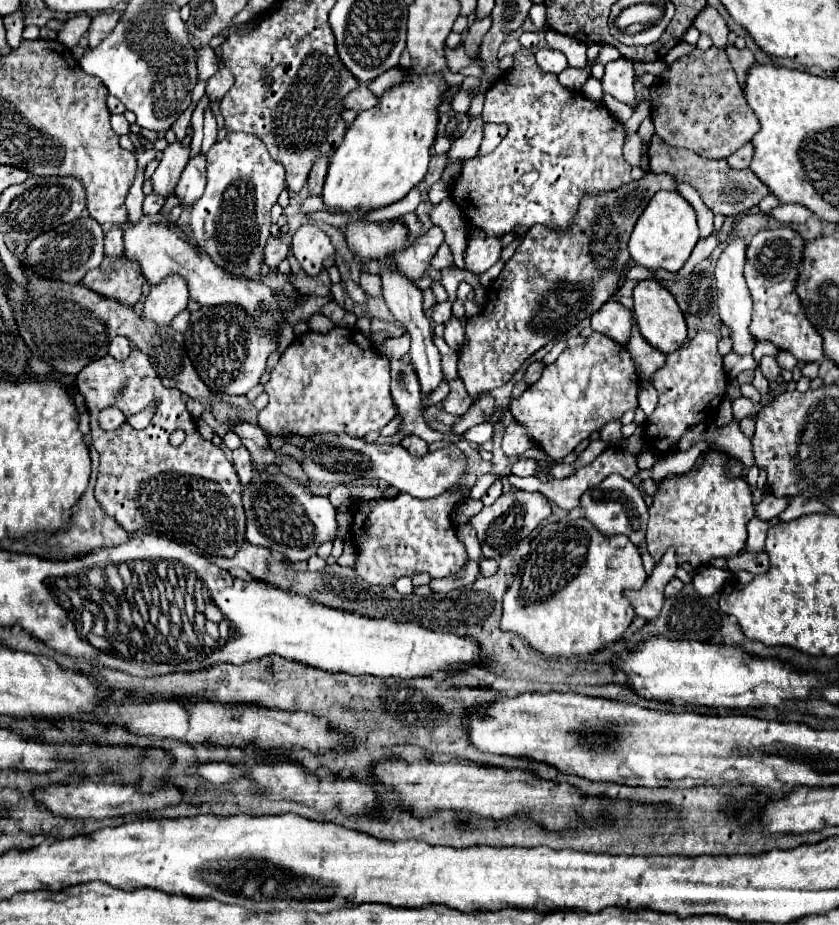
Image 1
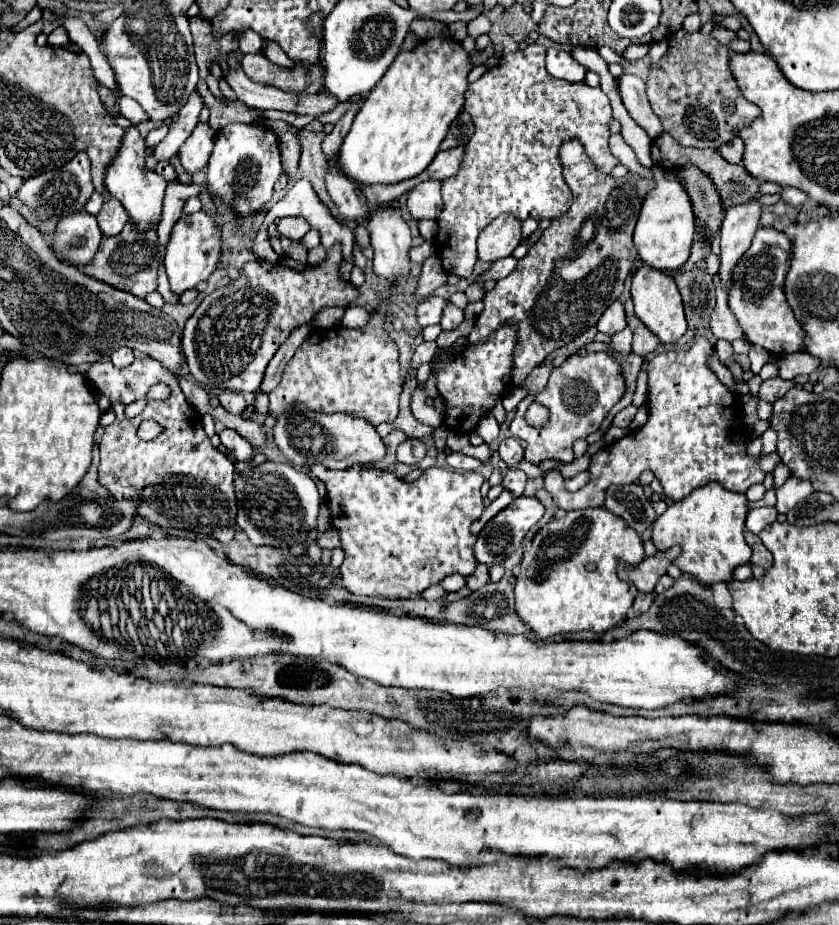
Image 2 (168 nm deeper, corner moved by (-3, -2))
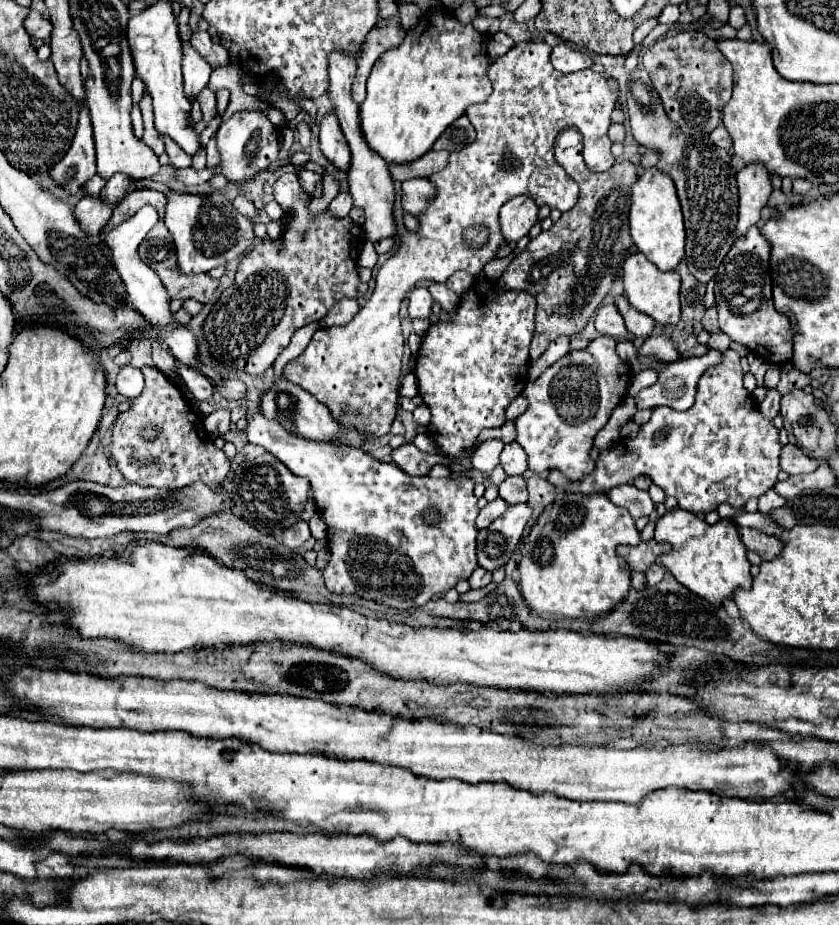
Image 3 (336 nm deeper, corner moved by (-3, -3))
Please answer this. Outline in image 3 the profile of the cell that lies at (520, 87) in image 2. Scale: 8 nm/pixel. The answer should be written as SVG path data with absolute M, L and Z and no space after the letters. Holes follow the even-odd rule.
M538 41L538 43L520 43L520 45L512 47L506 55L502 55L500 59L496 59L496 61L488 67L488 79L490 79L490 83L492 83L492 95L490 95L484 103L478 103L478 105L472 105L472 107L466 109L466 115L468 115L468 119L472 121L472 125L474 125L474 129L476 129L476 133L478 133L478 135L476 135L476 141L474 141L472 145L464 147L462 151L454 151L452 157L450 157L450 165L430 177L430 181L432 181L432 183L436 185L436 189L438 189L438 195L436 195L436 199L430 203L430 207L418 217L418 221L420 221L420 225L422 225L420 231L418 231L418 233L408 231L408 233L404 235L404 241L402 241L400 249L380 267L380 271L378 271L378 275L376 275L374 293L372 293L372 297L368 299L368 303L356 313L356 317L352 319L352 323L348 323L348 325L344 325L344 327L318 329L318 331L314 333L312 341L308 343L308 347L304 349L304 353L298 355L296 359L292 359L292 361L284 367L284 379L288 379L290 383L300 385L300 387L306 389L310 395L314 395L320 403L324 403L324 405L338 417L340 423L350 425L350 427L358 427L360 431L366 431L366 433L370 433L370 435L386 435L386 433L390 431L390 427L392 427L392 423L394 423L394 419L396 419L396 411L398 411L398 389L400 389L400 381L402 381L404 339L402 339L400 317L398 317L402 299L404 299L416 285L420 285L422 281L444 283L452 273L456 273L456 271L460 271L460 269L462 269L462 271L468 271L468 273L472 273L472 275L476 275L478 271L482 271L484 265L494 259L494 255L497 254L500 246L505 243L504 237L502 237L500 231L499 211L506 201L510 201L512 197L518 197L518 195L530 195L530 197L538 203L538 207L546 207L546 205L548 205L550 209L558 209L558 211L562 211L562 213L568 211L568 209L578 201L576 181L574 181L572 177L564 175L564 169L562 169L562 167L556 163L556 159L554 159L554 139L556 139L556 135L558 135L564 127L576 127L576 129L582 133L582 137L584 137L584 161L586 161L586 165L588 165L592 171L608 171L608 169L614 165L614 157L612 157L612 153L610 153L610 145L612 145L612 143L610 143L610 139L608 139L606 133L608 133L608 127L610 127L610 113L614 111L614 101L616 101L618 93L612 93L612 91L608 89L608 83L606 83L606 75L604 75L604 73L594 73L592 69L584 69L584 71L570 73L570 75L558 73L558 71L552 67L552 63L550 63L550 51L552 51L552 49L550 49L544 41ZM468 227L484 227L484 229L488 229L488 241L486 241L482 247L472 247L472 245L468 245L466 239L464 239L464 231L466 231Z

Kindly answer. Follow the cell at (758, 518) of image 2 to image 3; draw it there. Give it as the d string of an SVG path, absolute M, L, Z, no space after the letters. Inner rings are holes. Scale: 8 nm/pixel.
M770 489L768 493L764 493L760 497L760 505L758 505L758 511L760 513L768 513L768 511L774 511L776 507L782 507L786 503L786 499L782 499L780 495L774 493L774 489Z

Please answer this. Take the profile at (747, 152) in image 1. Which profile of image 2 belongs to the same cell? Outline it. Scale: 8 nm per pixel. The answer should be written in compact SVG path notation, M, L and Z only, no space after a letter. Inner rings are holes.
M736 136L732 142L720 146L720 154L732 164L740 164L742 162L742 148L744 148L744 142Z

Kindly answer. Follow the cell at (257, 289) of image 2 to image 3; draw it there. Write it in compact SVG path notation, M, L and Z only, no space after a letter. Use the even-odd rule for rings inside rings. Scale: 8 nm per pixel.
M284 173L276 181L274 199L280 203L284 211L292 211L292 219L282 235L284 245L286 245L284 251L278 251L276 241L262 241L260 245L254 245L240 261L234 285L222 291L220 299L214 303L212 311L208 313L202 325L202 333L208 343L212 359L216 359L224 367L248 373L252 377L260 377L268 367L272 367L276 357L290 343L290 337L294 335L294 331L298 331L306 323L324 319L324 315L340 299L344 297L358 299L358 289L360 289L360 297L368 289L368 285L362 283L356 273L356 259L366 239L364 239L362 229L354 225L350 217L336 219L328 211L324 211L318 217L312 217L306 209L308 195L300 189L296 173Z

